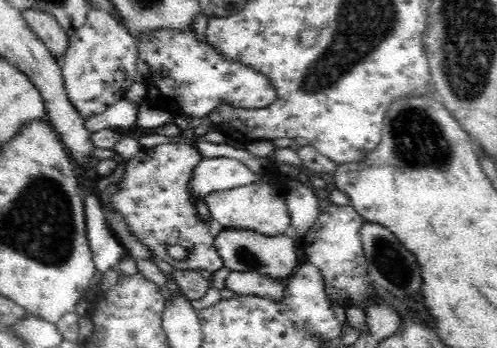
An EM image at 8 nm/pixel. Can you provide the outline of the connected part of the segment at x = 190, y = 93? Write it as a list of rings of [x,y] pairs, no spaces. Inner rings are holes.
[[[161,29],[147,30],[139,36],[138,44],[140,59],[150,67],[150,77],[147,84],[147,104],[153,108],[164,108],[167,116],[181,113],[188,119],[204,118],[209,116],[219,105],[233,105],[244,109],[262,109],[277,100],[277,91],[274,85],[264,74],[245,66],[225,59],[213,45],[199,42],[193,29],[180,30]]]

